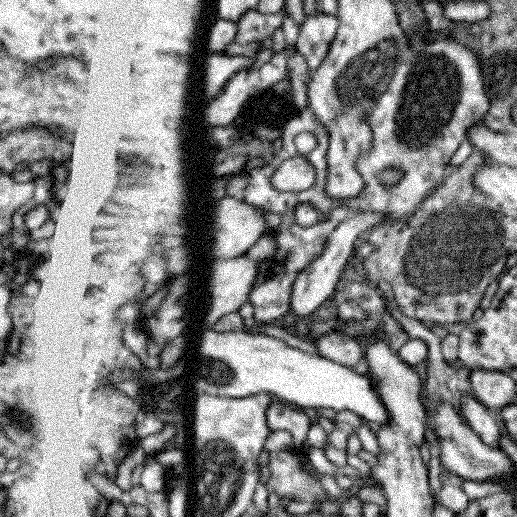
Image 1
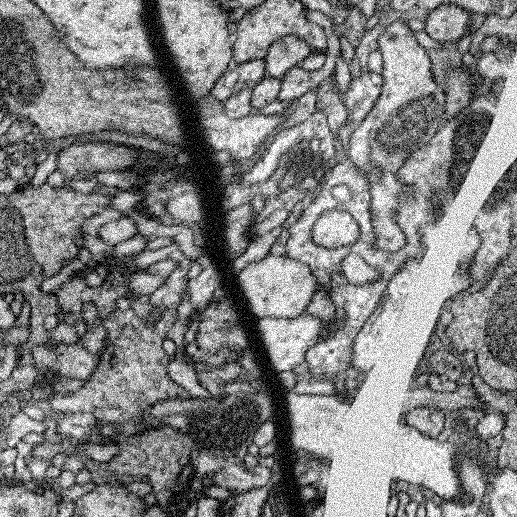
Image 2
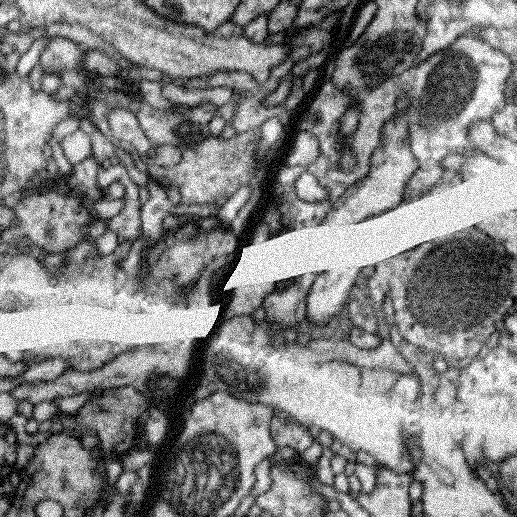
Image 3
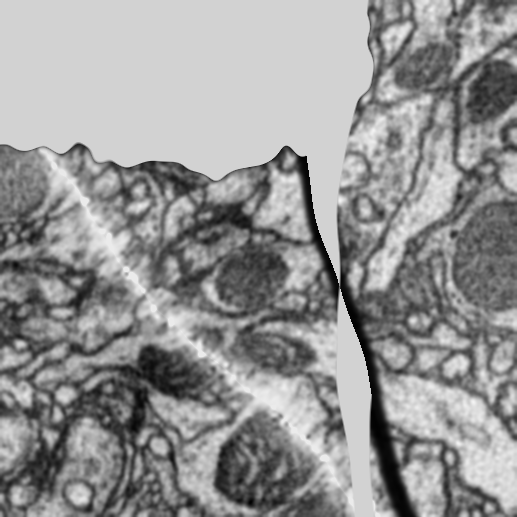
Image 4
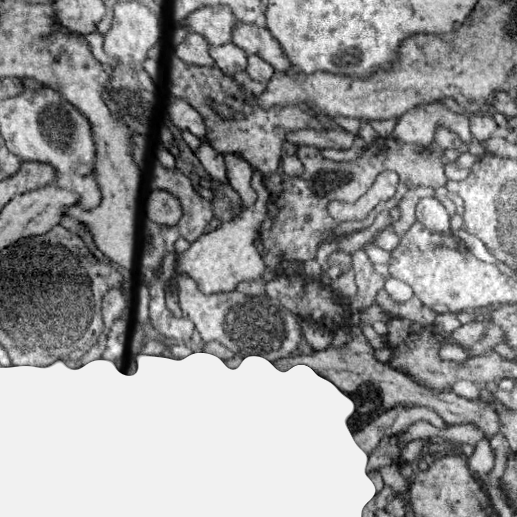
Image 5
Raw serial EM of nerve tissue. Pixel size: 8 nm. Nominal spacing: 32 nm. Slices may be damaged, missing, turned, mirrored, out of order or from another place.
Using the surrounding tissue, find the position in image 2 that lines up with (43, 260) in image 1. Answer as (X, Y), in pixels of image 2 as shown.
(131, 273)

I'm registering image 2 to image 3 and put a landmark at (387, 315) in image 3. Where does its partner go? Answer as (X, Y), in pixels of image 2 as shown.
(467, 360)

